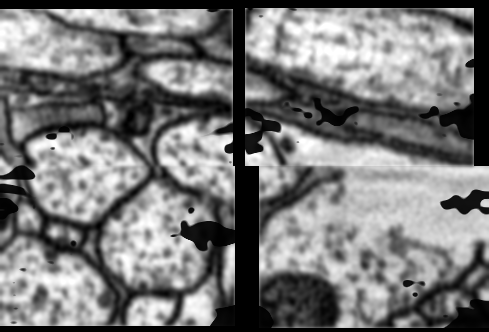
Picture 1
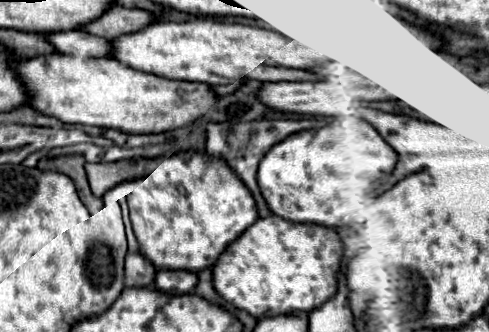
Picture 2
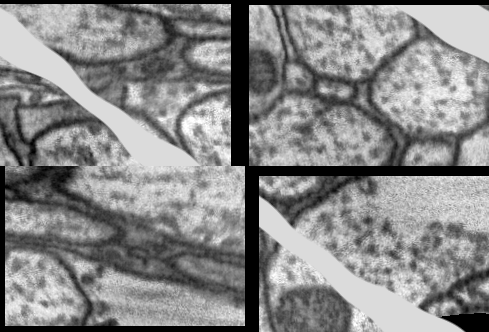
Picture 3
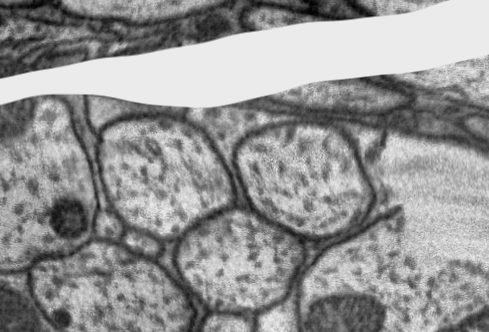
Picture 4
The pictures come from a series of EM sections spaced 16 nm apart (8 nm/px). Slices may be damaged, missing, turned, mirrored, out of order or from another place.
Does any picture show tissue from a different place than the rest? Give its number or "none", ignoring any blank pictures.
none

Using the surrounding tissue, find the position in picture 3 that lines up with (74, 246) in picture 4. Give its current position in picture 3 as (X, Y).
(268, 104)

